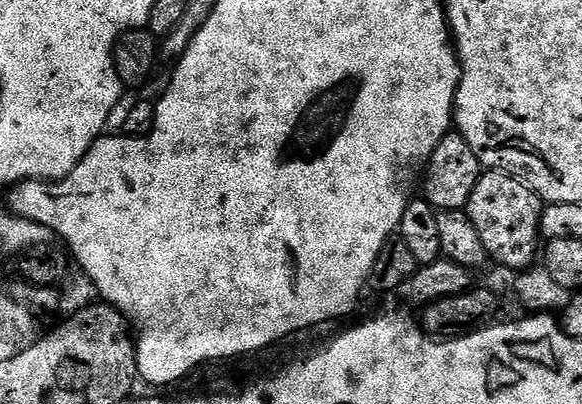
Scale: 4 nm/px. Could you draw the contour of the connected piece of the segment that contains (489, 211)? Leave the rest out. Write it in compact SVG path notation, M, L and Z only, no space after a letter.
M486 169L484 173L481 175L481 179L475 184L475 192L471 192L471 200L469 201L467 207L467 213L469 219L471 220L471 224L475 224L475 232L479 232L479 240L483 240L483 248L488 252L490 259L497 266L506 266L507 268L511 268L512 270L527 270L530 269L534 265L533 257L538 257L539 254L539 246L537 250L537 242L539 243L539 239L541 238L541 211L543 209L542 199L538 198L536 194L533 193L532 190L529 189L528 186L525 185L524 182L519 178L514 178L513 175L505 173L504 170L491 170Z

